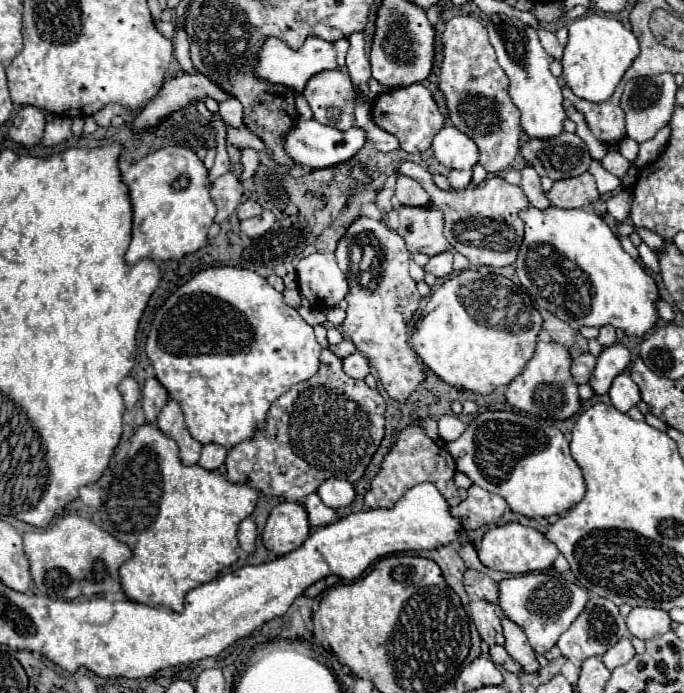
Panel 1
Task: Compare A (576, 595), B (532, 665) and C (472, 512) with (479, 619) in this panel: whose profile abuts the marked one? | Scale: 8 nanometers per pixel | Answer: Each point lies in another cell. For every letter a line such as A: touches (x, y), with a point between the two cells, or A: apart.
A: touches (498, 609)
B: touches (502, 629)
C: apart

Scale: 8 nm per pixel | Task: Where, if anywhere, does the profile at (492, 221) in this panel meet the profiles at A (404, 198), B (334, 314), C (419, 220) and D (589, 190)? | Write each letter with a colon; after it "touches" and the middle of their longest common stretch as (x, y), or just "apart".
A: touches (411, 179)
B: apart
C: touches (444, 225)
D: apart

